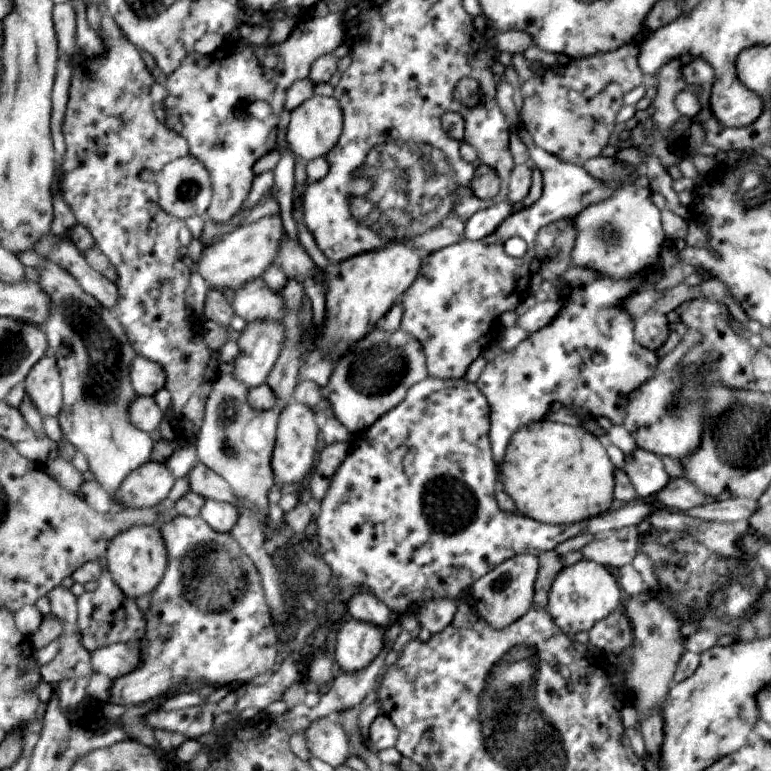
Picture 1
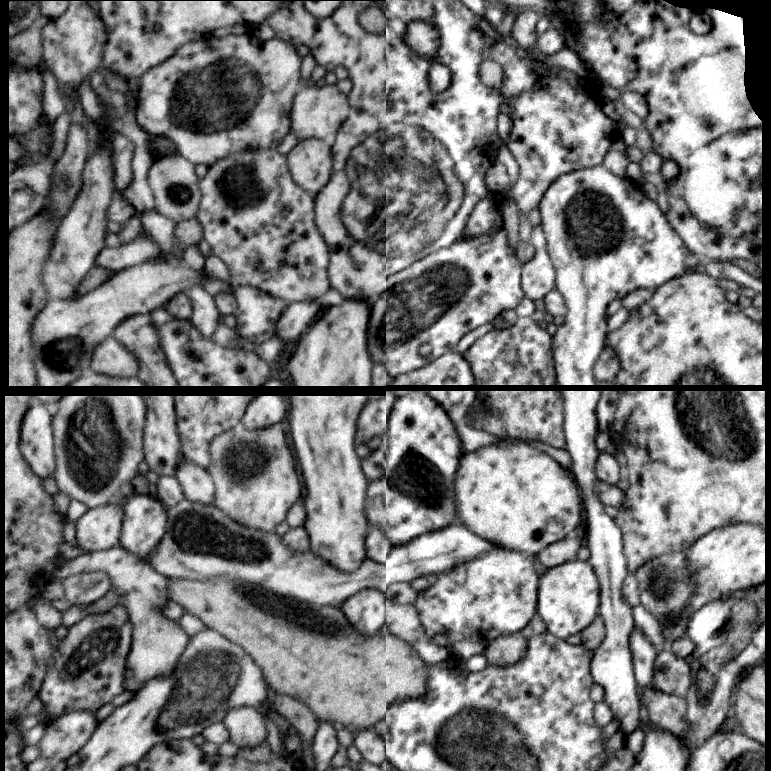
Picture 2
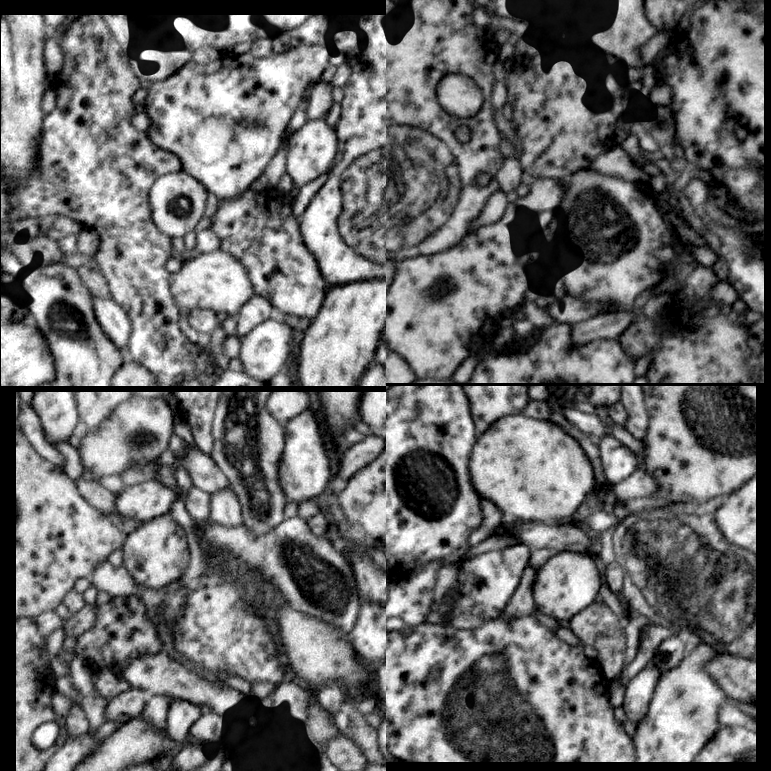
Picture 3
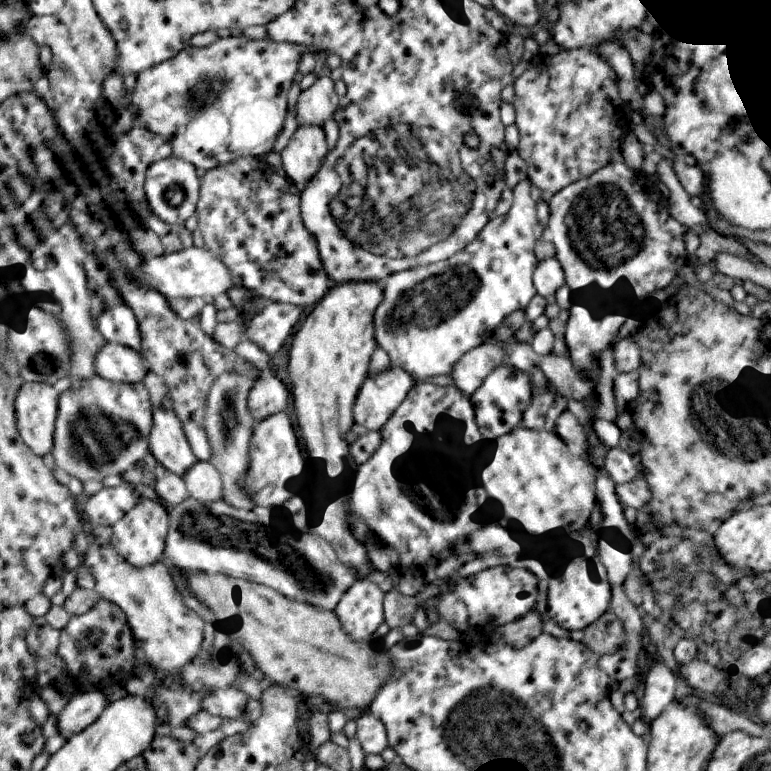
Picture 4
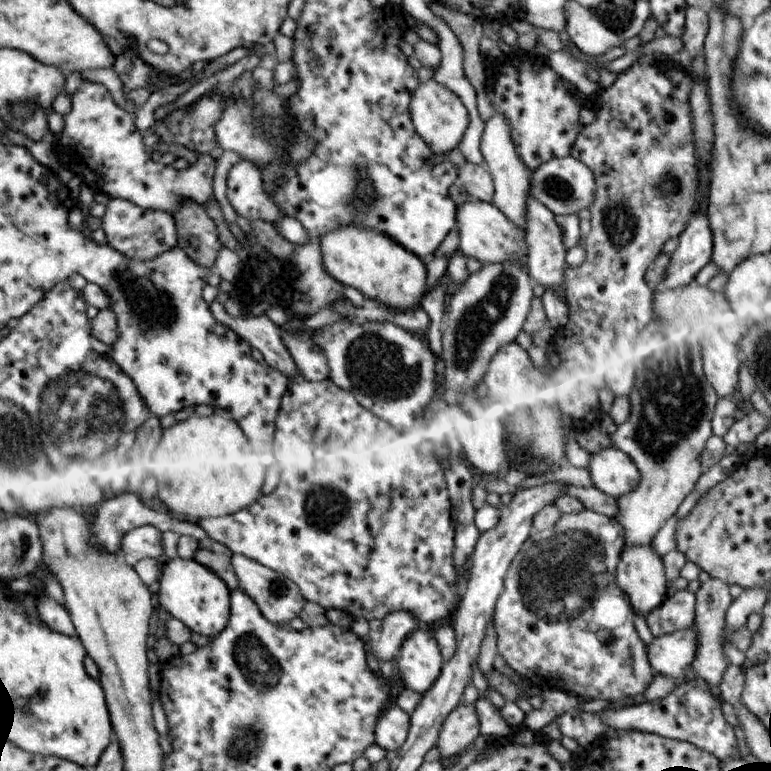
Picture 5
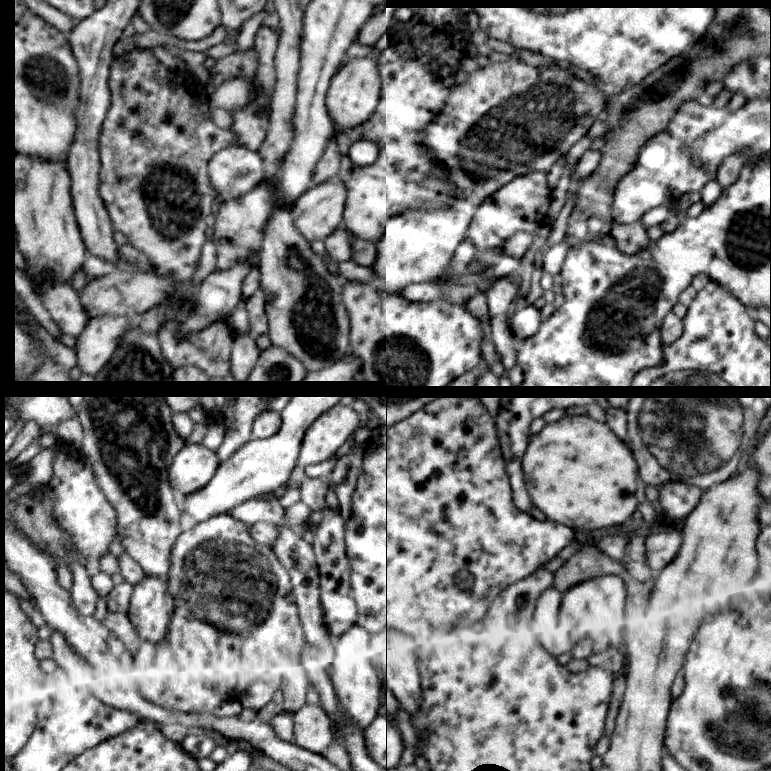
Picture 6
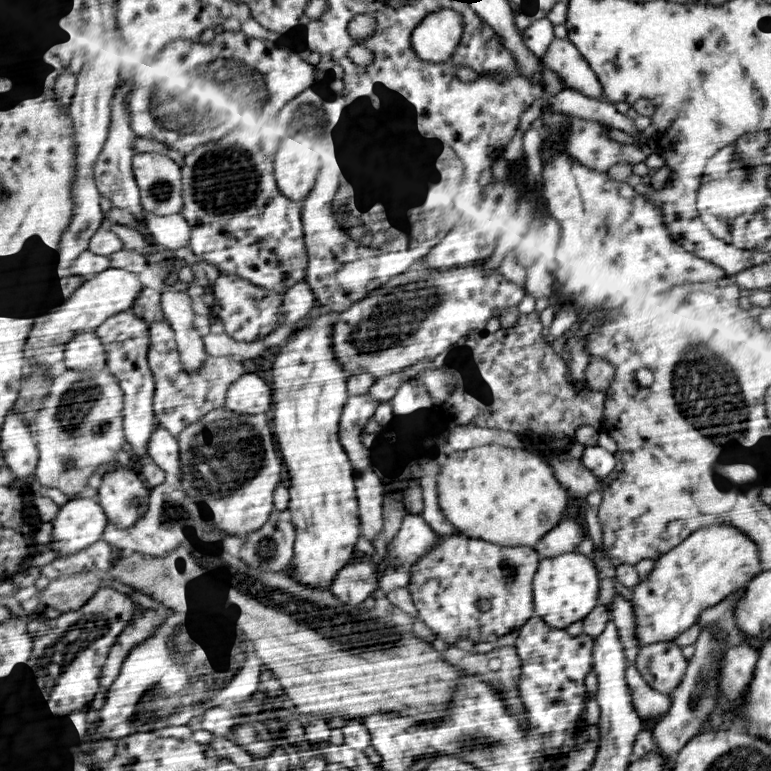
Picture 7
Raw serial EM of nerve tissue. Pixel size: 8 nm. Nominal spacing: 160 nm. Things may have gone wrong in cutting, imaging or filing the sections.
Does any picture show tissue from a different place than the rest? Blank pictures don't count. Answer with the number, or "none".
none

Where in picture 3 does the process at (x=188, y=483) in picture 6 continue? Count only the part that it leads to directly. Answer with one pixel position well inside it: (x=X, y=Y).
(x=145, y=501)

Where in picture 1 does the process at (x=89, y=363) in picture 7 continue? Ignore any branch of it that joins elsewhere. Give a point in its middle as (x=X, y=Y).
(x=147, y=378)

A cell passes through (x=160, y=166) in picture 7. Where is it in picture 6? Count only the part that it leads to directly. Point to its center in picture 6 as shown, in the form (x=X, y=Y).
(x=234, y=172)

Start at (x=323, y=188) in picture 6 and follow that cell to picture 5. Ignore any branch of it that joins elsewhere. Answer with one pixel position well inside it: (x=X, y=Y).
(x=485, y=234)

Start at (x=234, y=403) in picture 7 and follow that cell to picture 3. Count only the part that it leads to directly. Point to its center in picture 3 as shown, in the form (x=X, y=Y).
(x=284, y=402)

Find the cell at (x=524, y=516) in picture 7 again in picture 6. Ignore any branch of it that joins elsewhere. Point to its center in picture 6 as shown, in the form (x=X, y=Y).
(x=578, y=473)

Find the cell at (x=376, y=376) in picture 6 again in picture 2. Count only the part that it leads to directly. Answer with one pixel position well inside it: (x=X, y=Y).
(x=379, y=416)

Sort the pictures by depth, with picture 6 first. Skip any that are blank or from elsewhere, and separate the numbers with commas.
6, 5, 1, 3, 4, 2, 7

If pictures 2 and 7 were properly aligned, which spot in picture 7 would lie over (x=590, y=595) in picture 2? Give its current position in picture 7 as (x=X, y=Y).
(x=589, y=587)

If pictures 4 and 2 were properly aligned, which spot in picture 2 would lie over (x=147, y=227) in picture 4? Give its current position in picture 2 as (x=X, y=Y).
(x=156, y=227)

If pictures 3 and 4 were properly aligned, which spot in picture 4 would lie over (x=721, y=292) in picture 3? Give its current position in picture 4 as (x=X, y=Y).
(x=728, y=295)

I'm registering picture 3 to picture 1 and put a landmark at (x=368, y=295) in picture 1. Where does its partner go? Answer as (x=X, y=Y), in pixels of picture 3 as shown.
(x=368, y=309)

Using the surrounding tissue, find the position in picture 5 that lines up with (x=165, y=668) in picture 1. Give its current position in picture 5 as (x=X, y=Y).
(x=612, y=666)

